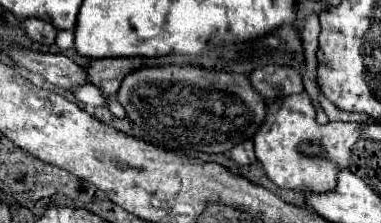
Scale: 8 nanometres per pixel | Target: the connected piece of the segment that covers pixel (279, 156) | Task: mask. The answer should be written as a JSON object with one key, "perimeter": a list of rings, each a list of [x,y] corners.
{"perimeter":[[[302,92],[286,96],[268,106],[268,118],[254,136],[254,150],[262,162],[266,176],[280,188],[302,194],[326,194],[336,188],[338,174],[352,166],[352,146],[360,138],[356,122],[316,122],[312,98]]]}

